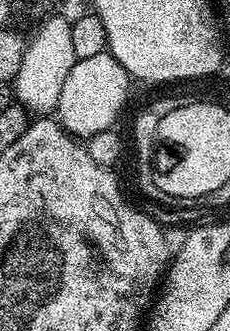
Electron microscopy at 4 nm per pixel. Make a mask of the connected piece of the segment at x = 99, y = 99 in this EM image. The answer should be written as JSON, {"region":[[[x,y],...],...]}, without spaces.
{"region":[[[109,52],[77,59],[68,72],[68,80],[64,80],[64,88],[60,88],[57,121],[79,140],[91,138],[111,129],[115,125],[114,121],[121,116],[126,100],[131,97],[131,81],[126,69]]]}

